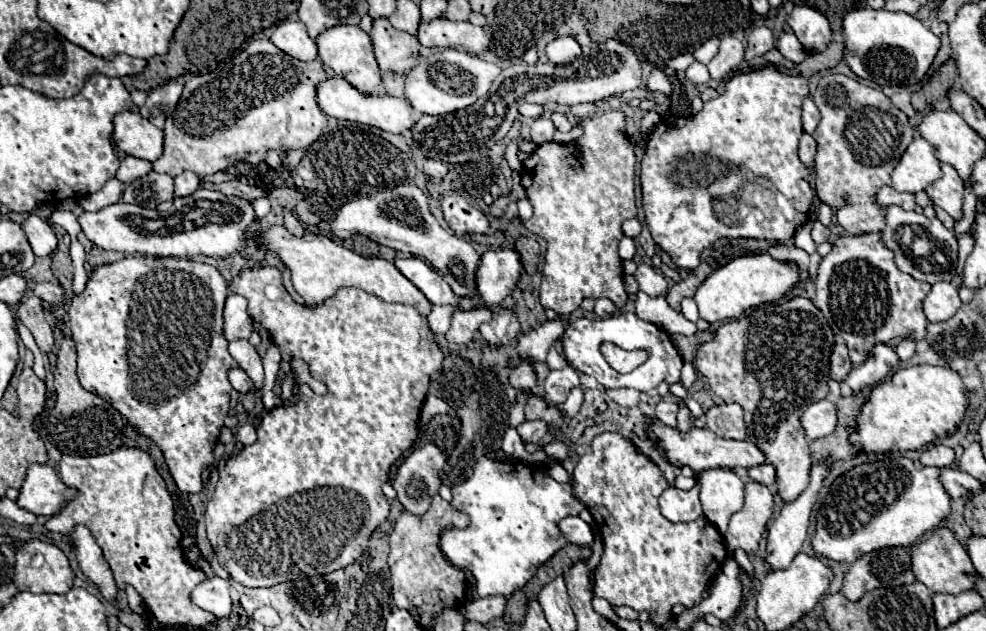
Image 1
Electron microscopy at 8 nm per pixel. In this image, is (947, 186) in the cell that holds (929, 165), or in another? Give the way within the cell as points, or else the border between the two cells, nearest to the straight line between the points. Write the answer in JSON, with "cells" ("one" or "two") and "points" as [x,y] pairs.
{"cells":"two","points":[[925,191],[934,181],[937,181],[938,179],[941,179],[943,177],[941,164]]}

